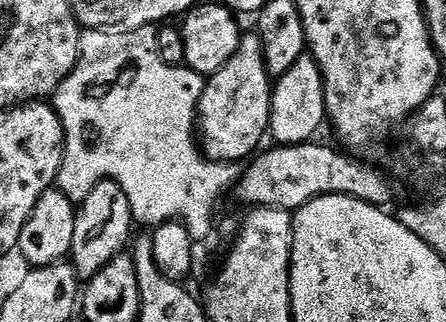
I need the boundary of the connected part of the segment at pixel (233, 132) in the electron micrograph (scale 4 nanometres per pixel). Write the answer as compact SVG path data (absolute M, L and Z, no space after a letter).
M260 43L244 45L227 66L209 78L199 112L199 130L204 151L210 159L242 163L259 150L257 148L265 136L267 138L272 125L274 91L273 76L264 56L264 47Z

